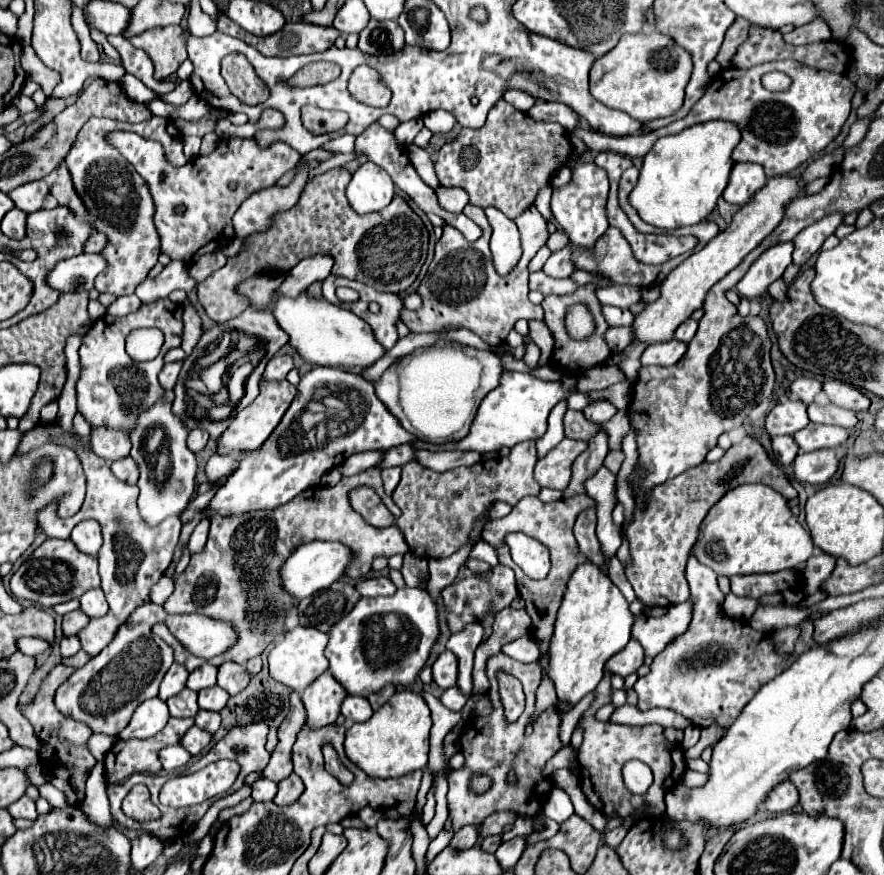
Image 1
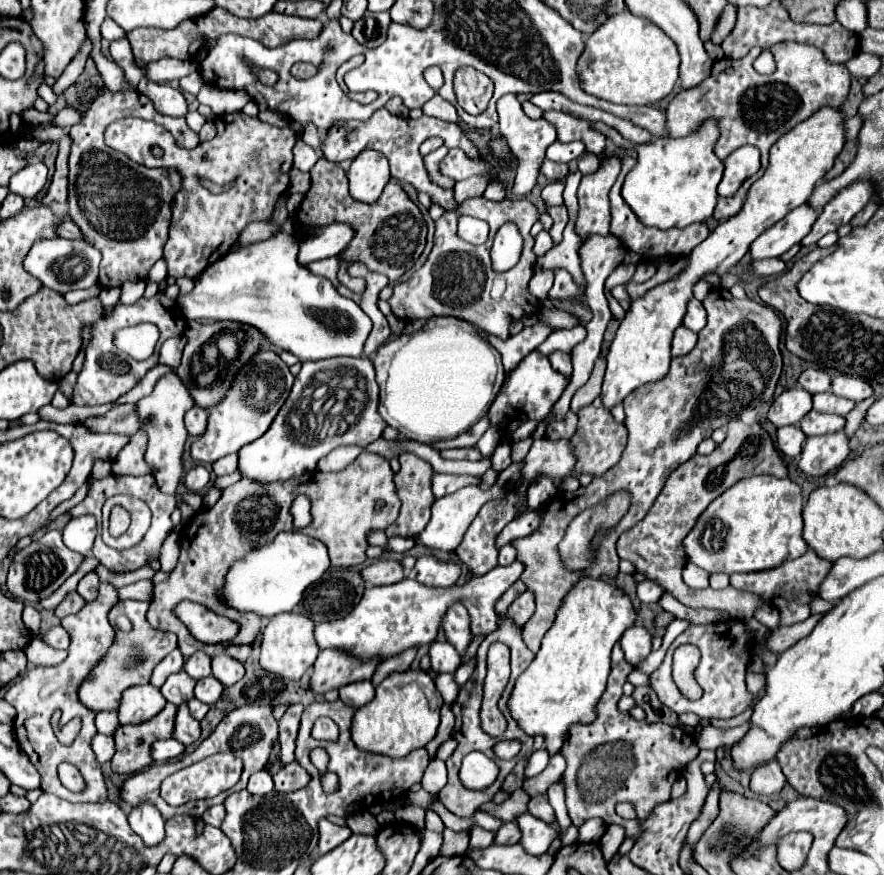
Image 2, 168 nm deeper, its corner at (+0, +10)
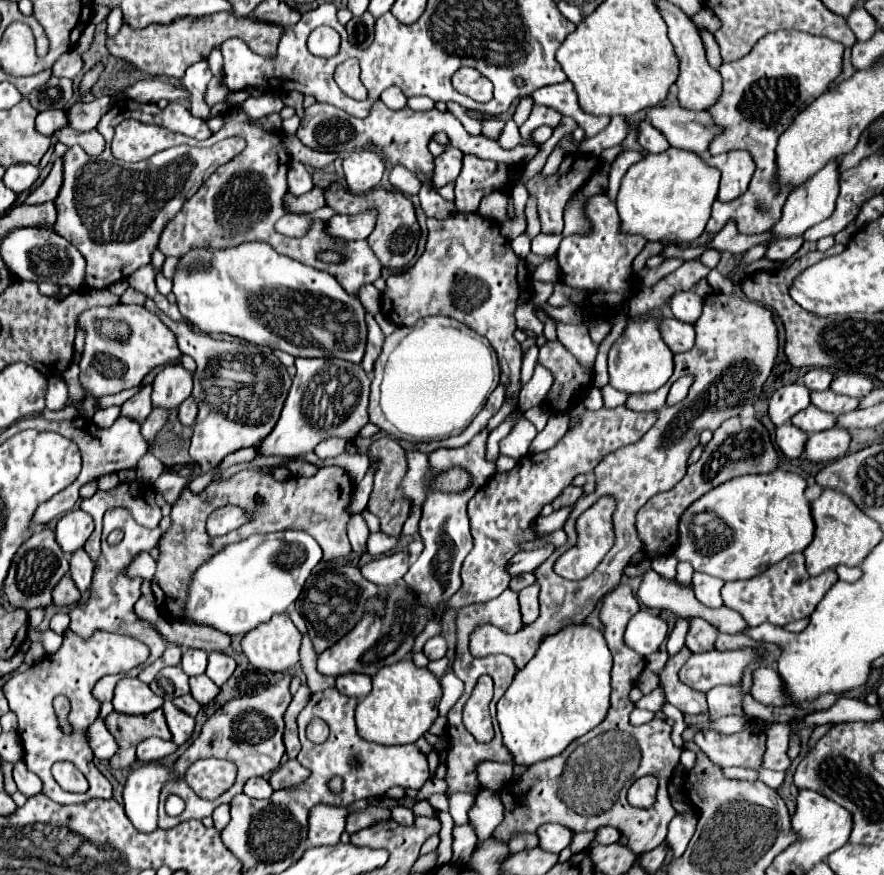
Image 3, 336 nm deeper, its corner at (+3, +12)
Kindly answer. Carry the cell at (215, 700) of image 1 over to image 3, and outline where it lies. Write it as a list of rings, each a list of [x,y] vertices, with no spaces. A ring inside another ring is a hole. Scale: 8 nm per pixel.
[[[200,674],[200,676],[190,678],[190,692],[192,692],[196,702],[206,706],[206,704],[210,704],[216,698],[220,688],[206,674]]]

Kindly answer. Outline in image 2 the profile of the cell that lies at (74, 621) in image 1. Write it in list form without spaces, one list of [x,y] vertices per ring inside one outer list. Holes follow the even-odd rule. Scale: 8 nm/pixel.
[[[71,592],[71,594],[67,594],[65,600],[55,608],[55,614],[57,614],[57,618],[69,616],[69,614],[77,614],[83,606],[85,606],[85,600],[83,600],[77,592]]]

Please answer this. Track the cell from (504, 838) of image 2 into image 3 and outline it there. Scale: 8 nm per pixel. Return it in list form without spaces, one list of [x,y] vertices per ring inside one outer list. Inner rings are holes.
[[[518,832],[508,842],[508,848],[510,848],[512,854],[514,852],[520,852],[524,848],[536,848],[536,846],[538,846],[538,836],[536,834],[530,834],[530,832]]]

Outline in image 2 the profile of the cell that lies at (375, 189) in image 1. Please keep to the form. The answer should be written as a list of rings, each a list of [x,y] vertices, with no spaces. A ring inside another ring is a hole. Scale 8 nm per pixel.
[[[363,150],[347,172],[349,194],[359,202],[375,202],[389,182],[389,164],[381,152]]]

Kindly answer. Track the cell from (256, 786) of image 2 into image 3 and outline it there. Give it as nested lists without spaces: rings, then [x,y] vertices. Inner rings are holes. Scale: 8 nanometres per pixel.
[[[250,778],[244,786],[244,794],[250,798],[270,798],[272,792],[274,790],[266,778]]]

